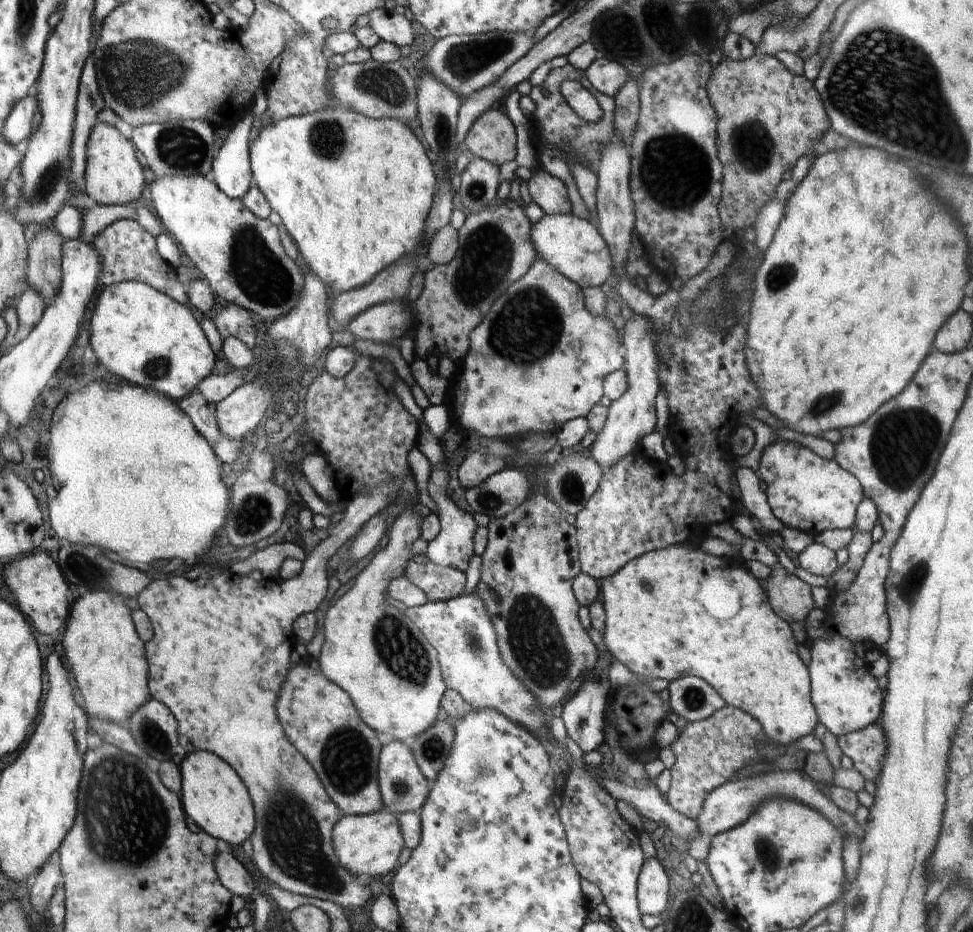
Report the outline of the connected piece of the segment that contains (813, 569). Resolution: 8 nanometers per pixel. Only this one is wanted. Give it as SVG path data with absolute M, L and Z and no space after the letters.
M810 543L798 555L800 566L816 576L831 577L839 568L835 552L827 546Z

